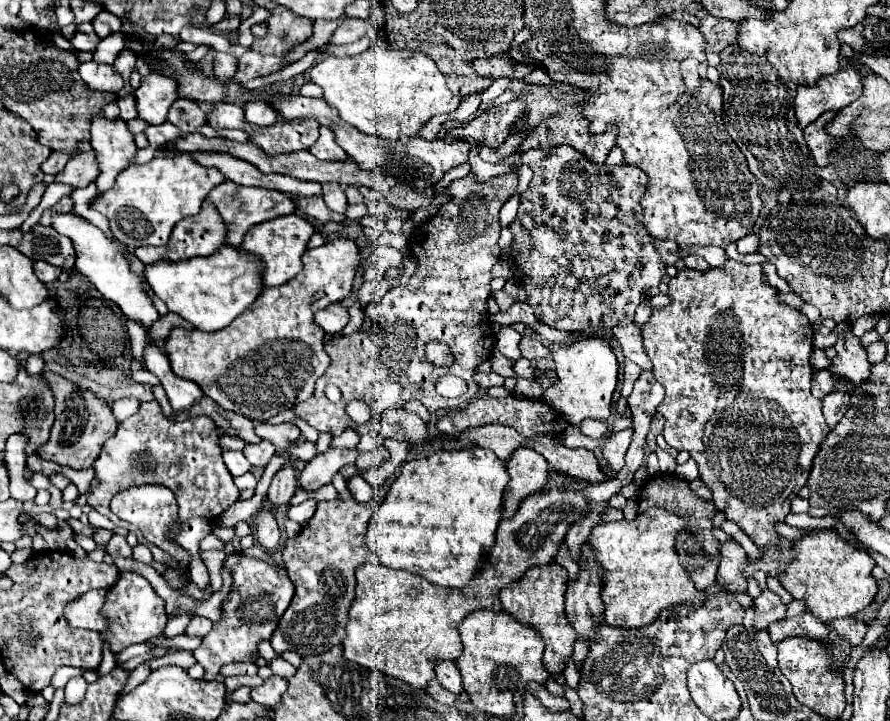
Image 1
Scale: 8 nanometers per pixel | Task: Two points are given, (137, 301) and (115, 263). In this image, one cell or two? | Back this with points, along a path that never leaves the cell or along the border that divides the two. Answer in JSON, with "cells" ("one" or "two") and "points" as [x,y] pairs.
{"cells":"one","points":[[120,286]]}

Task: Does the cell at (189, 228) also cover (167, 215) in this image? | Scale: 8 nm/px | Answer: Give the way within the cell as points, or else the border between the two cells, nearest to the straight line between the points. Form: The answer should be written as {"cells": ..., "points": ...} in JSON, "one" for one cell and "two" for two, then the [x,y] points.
{"cells":"two","points":[[133,250],[145,246],[165,246],[169,241],[173,228],[181,220],[196,216],[201,211],[204,201]]}

